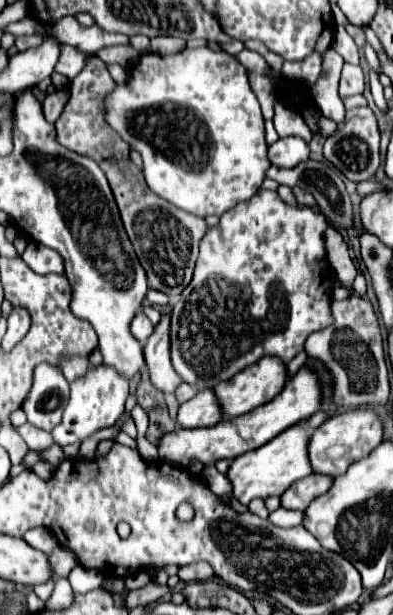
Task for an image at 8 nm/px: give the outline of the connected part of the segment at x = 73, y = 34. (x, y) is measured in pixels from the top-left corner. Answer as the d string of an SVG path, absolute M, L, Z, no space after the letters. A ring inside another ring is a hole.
M65 16L53 24L45 24L45 30L47 30L47 34L63 38L65 44L77 48L83 54L95 54L97 50L101 50L105 46L129 42L129 38L125 34L107 32L107 30L99 28L97 24L83 26L77 22L75 16Z

